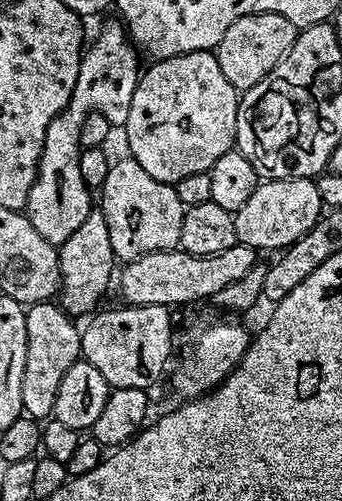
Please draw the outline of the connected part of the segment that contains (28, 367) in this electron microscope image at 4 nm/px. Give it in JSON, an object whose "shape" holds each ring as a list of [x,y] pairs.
{"shape":[[[34,303],[24,313],[24,355],[21,359],[20,375],[17,379],[19,410],[26,415],[45,414],[50,407],[53,384],[57,381],[65,364],[70,361],[72,337],[66,334],[67,326],[54,309],[42,303]]]}

